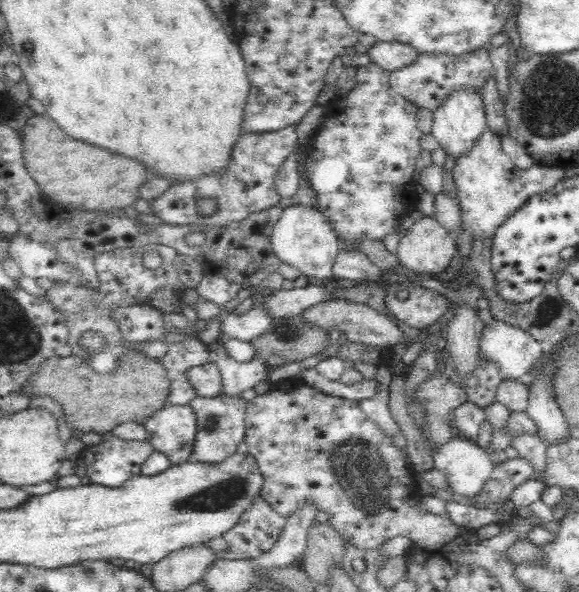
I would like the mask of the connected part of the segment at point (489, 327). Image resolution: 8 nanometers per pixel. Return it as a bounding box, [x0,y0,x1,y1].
[479,317,546,379]

